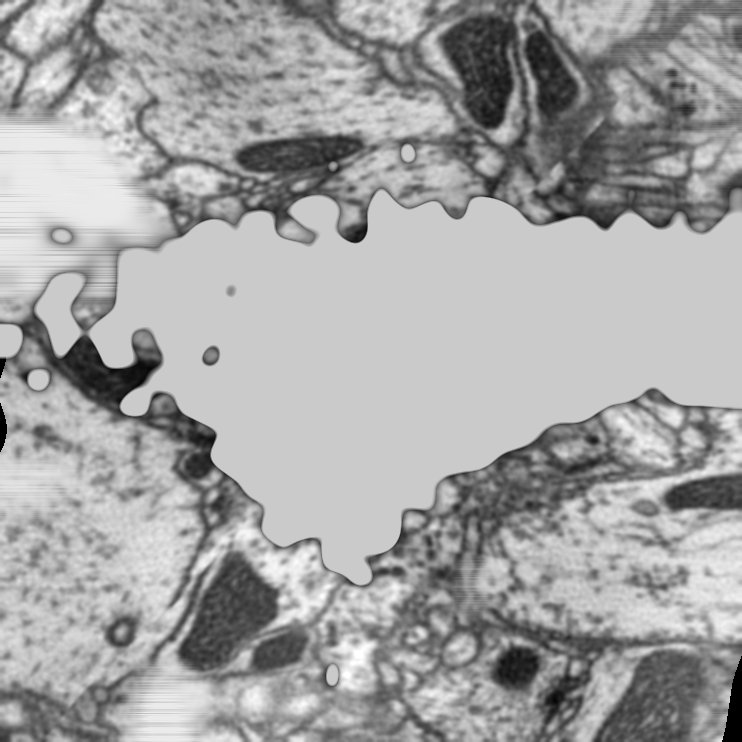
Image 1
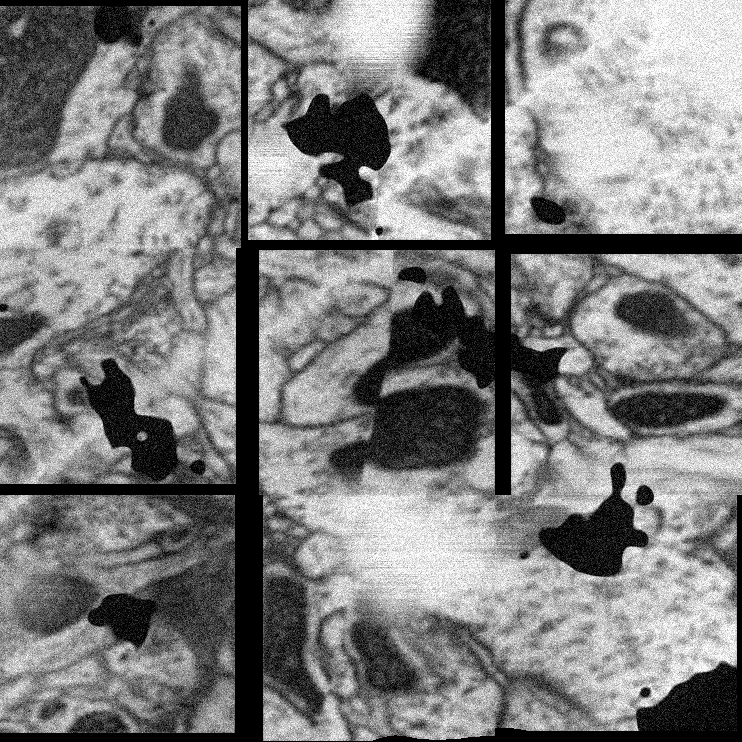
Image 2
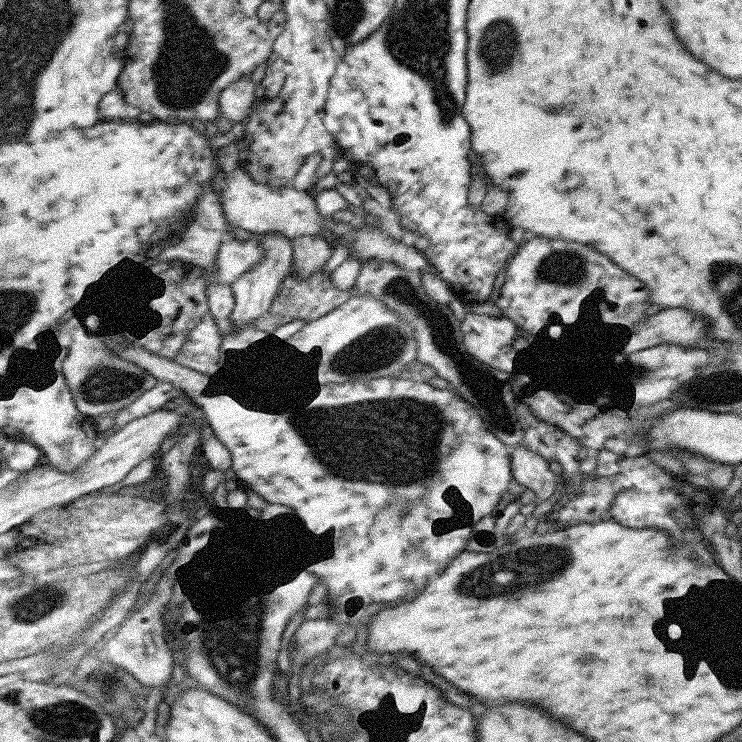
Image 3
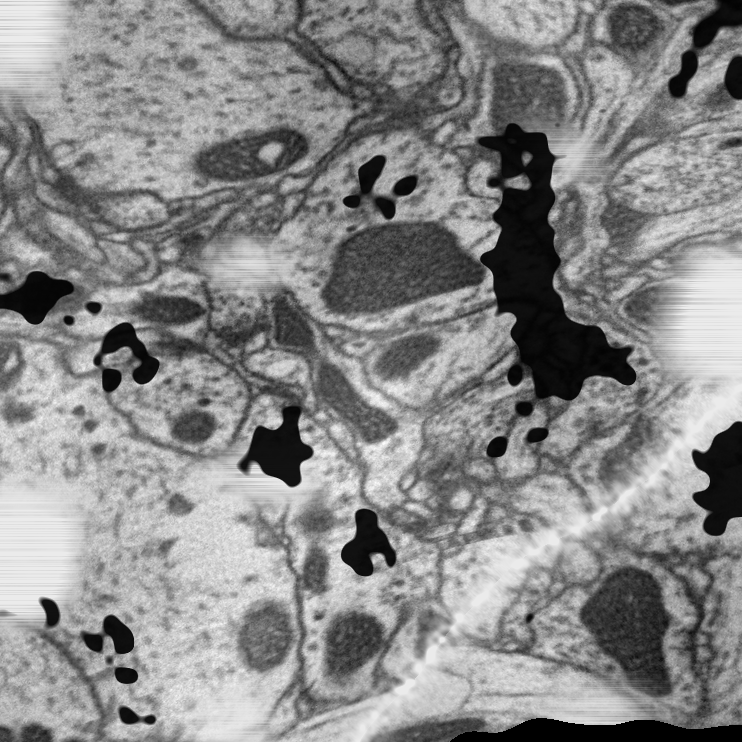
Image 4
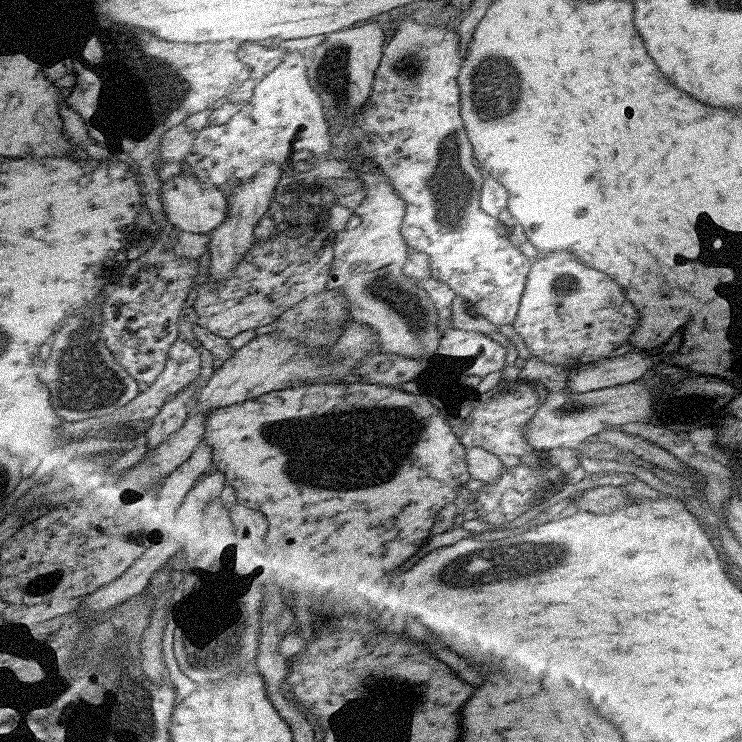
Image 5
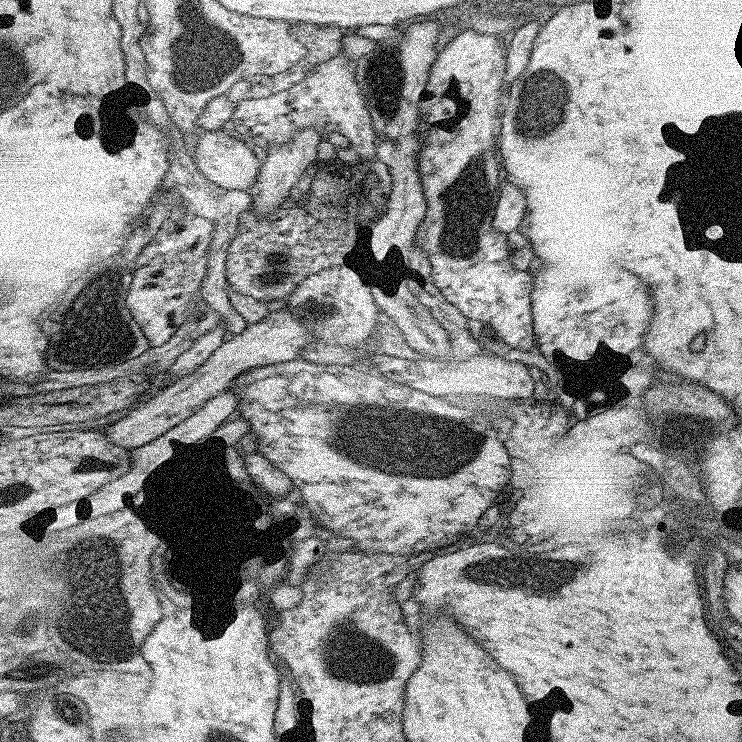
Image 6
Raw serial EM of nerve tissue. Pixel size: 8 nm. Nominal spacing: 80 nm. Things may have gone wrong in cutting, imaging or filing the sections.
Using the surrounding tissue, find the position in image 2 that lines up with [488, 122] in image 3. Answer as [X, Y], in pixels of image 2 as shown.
[560, 119]

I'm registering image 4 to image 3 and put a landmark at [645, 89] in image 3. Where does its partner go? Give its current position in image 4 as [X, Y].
[100, 598]

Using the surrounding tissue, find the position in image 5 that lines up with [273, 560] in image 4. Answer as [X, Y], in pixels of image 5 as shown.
[491, 153]

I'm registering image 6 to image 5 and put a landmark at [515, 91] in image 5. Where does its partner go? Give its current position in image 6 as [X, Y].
[561, 103]

